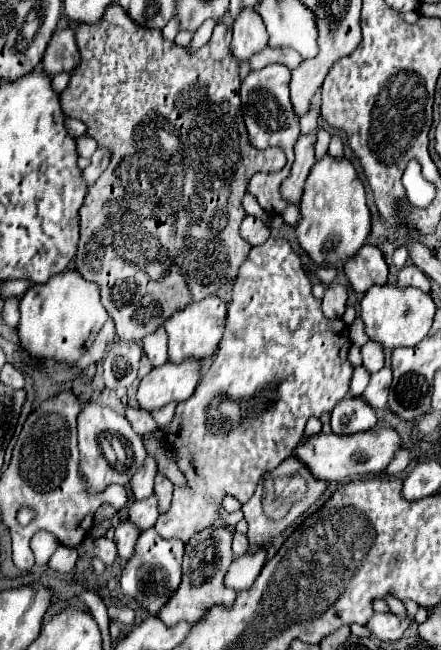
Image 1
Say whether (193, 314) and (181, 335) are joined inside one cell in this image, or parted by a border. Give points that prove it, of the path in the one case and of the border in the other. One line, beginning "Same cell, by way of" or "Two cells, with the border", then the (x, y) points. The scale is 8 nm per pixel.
Same cell, by way of (179, 323)

